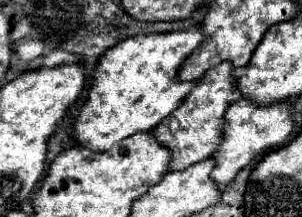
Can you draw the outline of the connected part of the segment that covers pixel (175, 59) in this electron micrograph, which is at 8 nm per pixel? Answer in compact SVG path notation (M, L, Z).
M198 27L188 31L170 31L154 35L128 37L106 49L98 67L92 71L92 85L88 99L80 107L72 137L78 145L90 151L108 151L114 143L142 131L152 131L164 117L168 117L196 83L180 83L176 73L186 57L204 41Z

